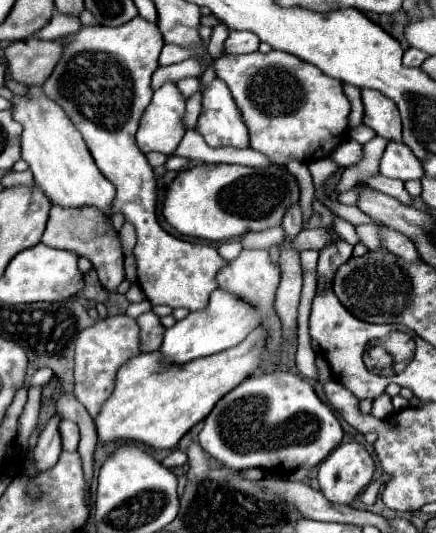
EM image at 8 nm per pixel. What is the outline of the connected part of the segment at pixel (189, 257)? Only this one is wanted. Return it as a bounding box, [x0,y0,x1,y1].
[42,16,228,310]

